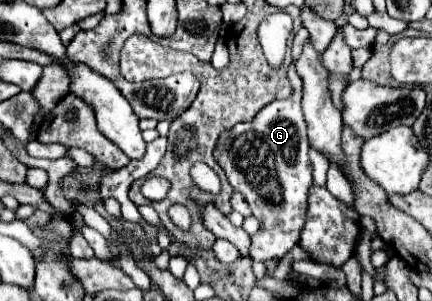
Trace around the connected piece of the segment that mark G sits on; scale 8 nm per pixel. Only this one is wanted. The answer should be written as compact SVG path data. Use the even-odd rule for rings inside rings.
M301 28L295 34L295 42L292 45L293 62L287 76L293 84L293 94L285 100L275 100L267 104L251 122L235 124L231 130L223 132L217 142L215 150L217 162L225 170L231 186L237 192L241 192L249 202L253 216L257 216L261 222L259 232L251 236L249 256L252 260L265 262L271 258L285 256L299 242L299 232L305 224L307 192L311 186L313 168L309 160L307 124L301 110L301 78L295 70L294 61L299 58L301 46L305 46L308 38L308 31Z

